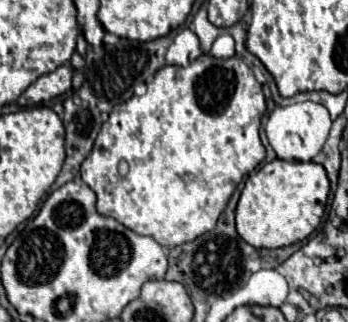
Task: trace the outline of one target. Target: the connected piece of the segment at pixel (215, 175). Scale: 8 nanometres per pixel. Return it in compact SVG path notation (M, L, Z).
M203 54L201 58L197 58L195 62L191 62L185 68L163 66L155 74L155 80L147 86L147 92L143 96L133 96L133 98L129 98L129 100L125 100L113 108L113 114L109 114L107 122L101 126L101 132L93 144L91 154L81 164L83 182L97 194L97 212L101 216L115 218L117 222L121 222L125 228L133 230L135 234L145 234L145 236L155 238L163 248L173 248L173 246L191 242L197 236L213 230L221 212L225 210L233 190L237 188L237 184L243 180L245 174L249 174L265 158L265 148L259 140L259 126L261 126L261 116L265 114L265 108L267 106L265 106L265 96L263 96L261 84L255 80L253 70L237 56L227 58L227 60L219 60L219 58L213 58L209 54Z

